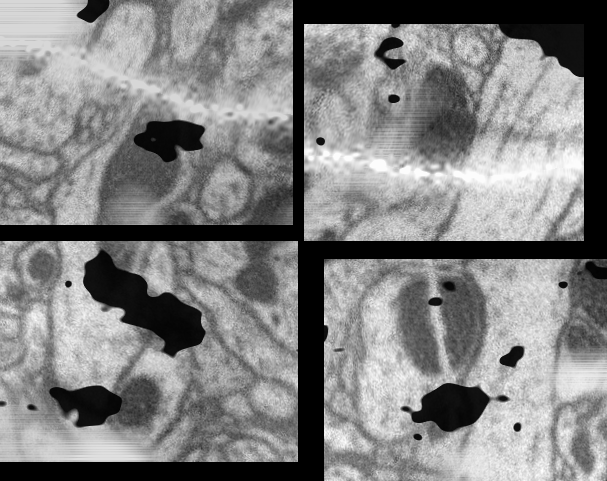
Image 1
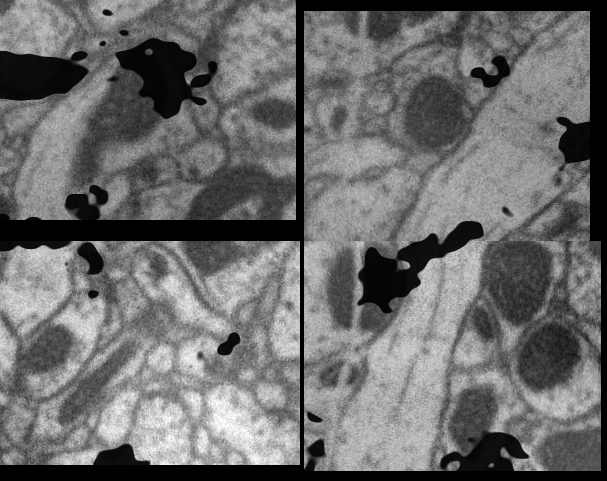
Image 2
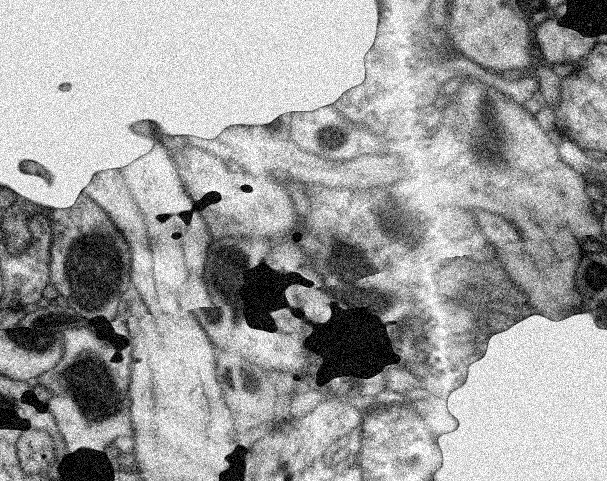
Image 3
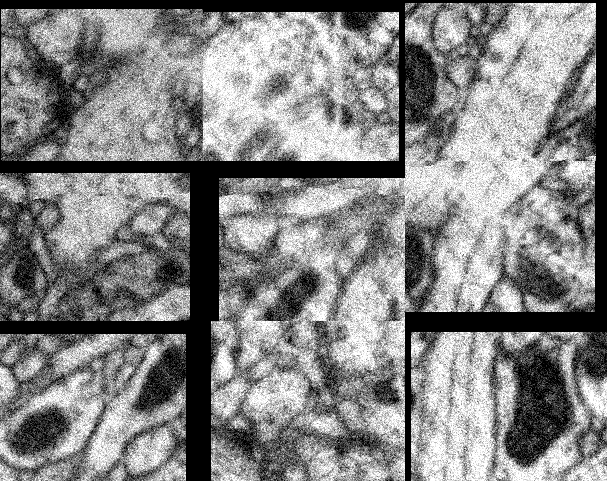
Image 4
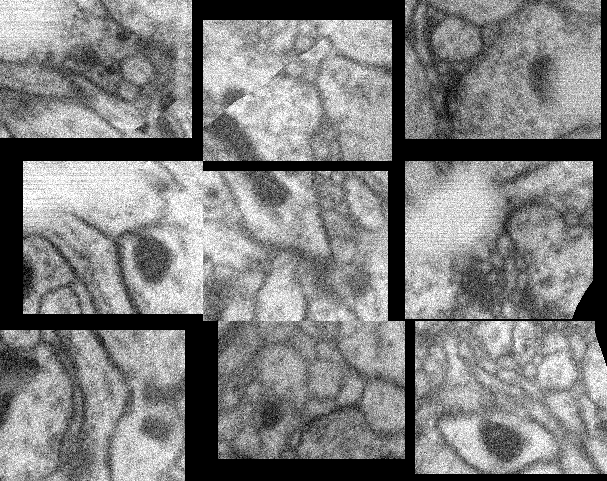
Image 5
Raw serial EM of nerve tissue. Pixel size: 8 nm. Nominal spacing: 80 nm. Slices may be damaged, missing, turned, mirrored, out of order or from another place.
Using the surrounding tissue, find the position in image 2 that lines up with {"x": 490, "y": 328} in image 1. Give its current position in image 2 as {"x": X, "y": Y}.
{"x": 402, "y": 307}

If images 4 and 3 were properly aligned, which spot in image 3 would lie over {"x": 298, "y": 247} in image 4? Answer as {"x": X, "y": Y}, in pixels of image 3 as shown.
{"x": 364, "y": 224}

